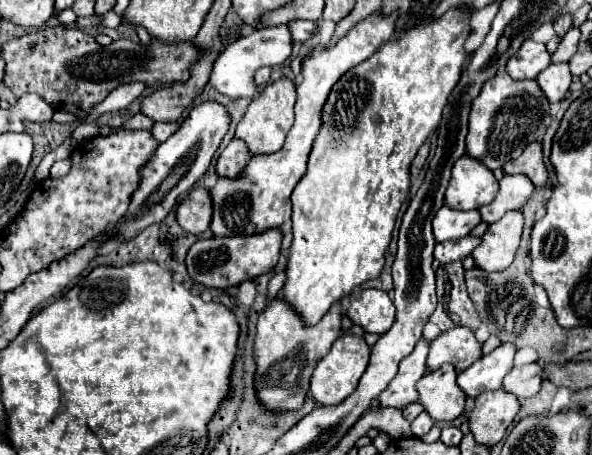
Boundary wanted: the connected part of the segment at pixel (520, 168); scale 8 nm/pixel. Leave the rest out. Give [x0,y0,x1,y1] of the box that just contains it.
[506,142,548,188]

